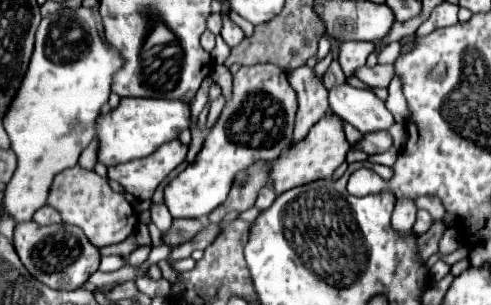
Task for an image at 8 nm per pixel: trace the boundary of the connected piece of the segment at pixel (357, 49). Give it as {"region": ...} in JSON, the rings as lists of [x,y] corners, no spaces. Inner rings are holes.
{"region":[[[342,42],[338,50],[338,62],[346,76],[352,76],[352,72],[366,64],[366,58],[374,50],[374,42]]]}

